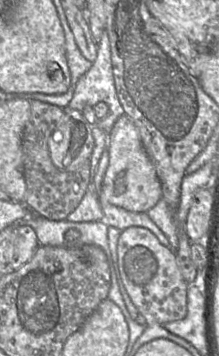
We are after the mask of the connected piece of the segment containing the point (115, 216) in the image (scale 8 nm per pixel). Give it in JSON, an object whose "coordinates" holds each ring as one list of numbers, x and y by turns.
{"coordinates":[[100,199,100,204,104,212,104,221,108,226,115,227,119,230,124,230,128,227,138,226,150,230,166,248,171,248,171,245,160,230,160,228,150,219,146,212,133,212,121,207,112,205,103,199]]}

